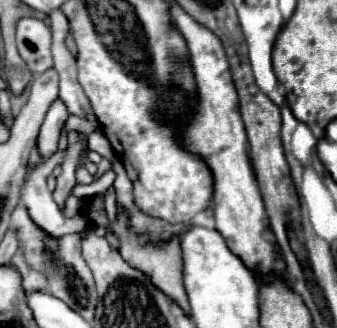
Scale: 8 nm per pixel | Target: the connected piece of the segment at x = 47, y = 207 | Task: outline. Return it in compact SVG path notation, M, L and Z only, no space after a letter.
M55 153L47 161L27 167L25 183L21 189L21 201L27 207L31 219L43 231L49 231L49 235L67 235L67 233L75 233L77 227L81 227L81 217L65 219L61 215L61 209L55 203L53 193L47 189L47 177L61 161L63 161L63 153Z

